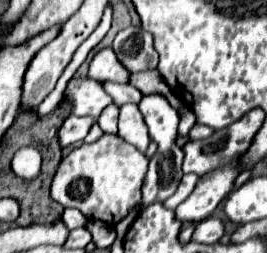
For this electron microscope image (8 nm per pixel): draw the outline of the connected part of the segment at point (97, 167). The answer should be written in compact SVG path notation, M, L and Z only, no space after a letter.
M101 136L93 144L81 144L75 148L67 158L61 160L59 170L53 178L51 186L51 198L59 202L63 208L77 208L87 220L101 220L109 226L115 226L119 220L123 220L135 206L141 204L141 184L143 176L147 172L149 160L131 144L127 144L119 136Z

